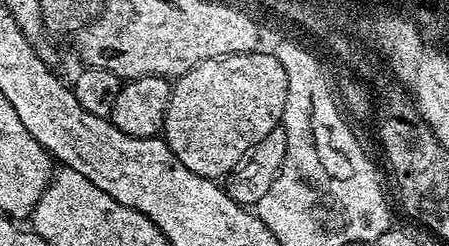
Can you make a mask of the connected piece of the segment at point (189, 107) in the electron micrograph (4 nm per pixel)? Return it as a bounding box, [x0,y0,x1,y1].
[162,53,288,180]

